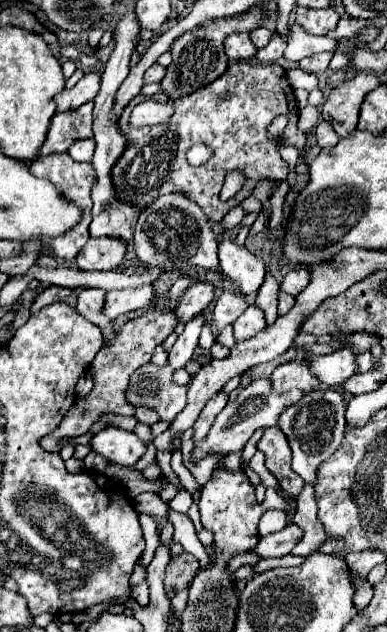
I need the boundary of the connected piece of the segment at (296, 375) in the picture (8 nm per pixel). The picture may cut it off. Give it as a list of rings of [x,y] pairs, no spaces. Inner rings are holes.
[[[299,356],[295,360],[277,366],[271,378],[273,378],[273,388],[277,392],[287,392],[293,388],[303,388],[305,392],[311,392],[321,386],[319,378],[311,372],[305,356]]]

